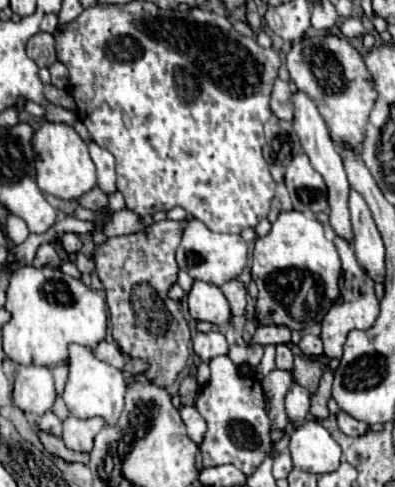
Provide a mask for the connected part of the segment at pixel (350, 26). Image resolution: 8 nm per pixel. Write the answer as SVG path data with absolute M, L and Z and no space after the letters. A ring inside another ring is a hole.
M347 19L347 23L341 25L341 31L343 31L343 35L347 35L347 37L361 37L361 35L365 33L365 29L361 27L361 23L357 21L357 25L355 25L353 19Z

